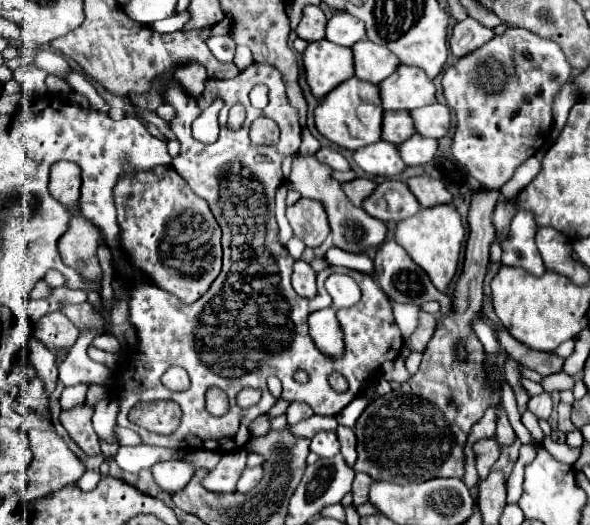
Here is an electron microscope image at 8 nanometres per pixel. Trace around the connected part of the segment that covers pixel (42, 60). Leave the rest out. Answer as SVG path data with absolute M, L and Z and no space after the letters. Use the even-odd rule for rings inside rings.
M41 51L41 53L37 53L37 55L35 55L35 65L37 65L39 69L47 71L49 75L57 75L57 77L63 79L63 81L67 81L69 71L71 71L67 59L61 57L59 53L51 53L51 51Z

